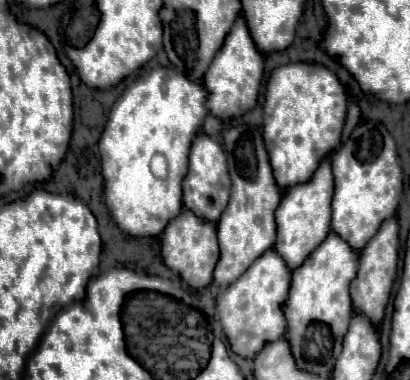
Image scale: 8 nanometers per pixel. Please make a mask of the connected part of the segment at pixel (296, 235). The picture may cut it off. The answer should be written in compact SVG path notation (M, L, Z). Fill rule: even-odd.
M326 158L310 182L298 184L284 192L280 206L276 208L276 224L278 224L278 238L274 244L274 252L282 256L290 270L296 270L304 264L308 254L320 246L320 242L330 232L330 200L334 192L334 178L330 170L330 160Z

